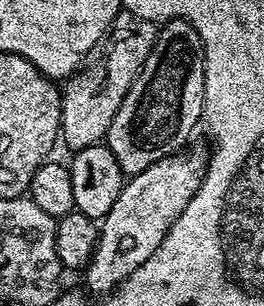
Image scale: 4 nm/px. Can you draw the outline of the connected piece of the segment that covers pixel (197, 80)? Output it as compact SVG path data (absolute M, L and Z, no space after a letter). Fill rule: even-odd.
M182 19L163 22L156 30L154 47L150 47L146 63L140 67L130 91L126 91L114 123L110 123L108 150L118 159L118 167L122 167L125 175L141 173L150 163L181 152L203 116L204 50L198 31Z

